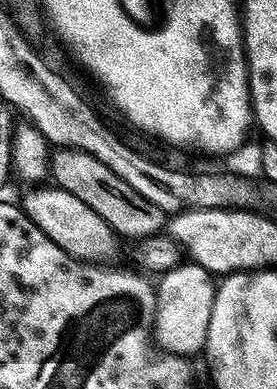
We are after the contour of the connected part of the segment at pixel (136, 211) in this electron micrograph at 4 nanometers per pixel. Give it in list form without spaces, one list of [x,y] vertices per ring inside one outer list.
[[[60,149],[51,156],[50,175],[55,186],[60,187],[66,193],[74,193],[78,201],[86,201],[94,213],[98,213],[103,220],[111,225],[112,230],[121,238],[128,237],[135,241],[159,234],[167,224],[168,213],[154,205],[154,201],[148,201],[138,193],[138,189],[130,189],[114,169],[107,167],[98,157],[90,157],[85,151]]]

